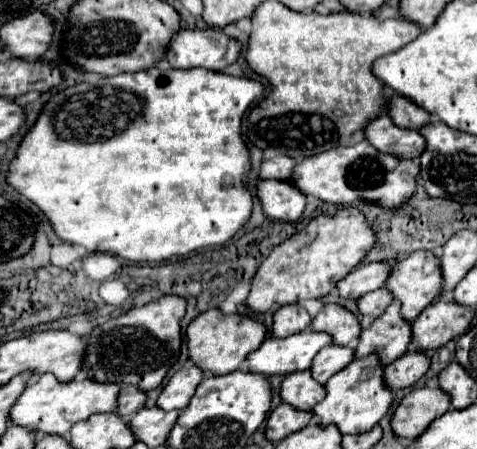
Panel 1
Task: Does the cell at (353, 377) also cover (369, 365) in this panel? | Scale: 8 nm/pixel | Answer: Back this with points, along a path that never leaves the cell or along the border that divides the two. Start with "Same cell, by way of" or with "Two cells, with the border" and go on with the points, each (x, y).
Same cell, by way of (355, 368)

